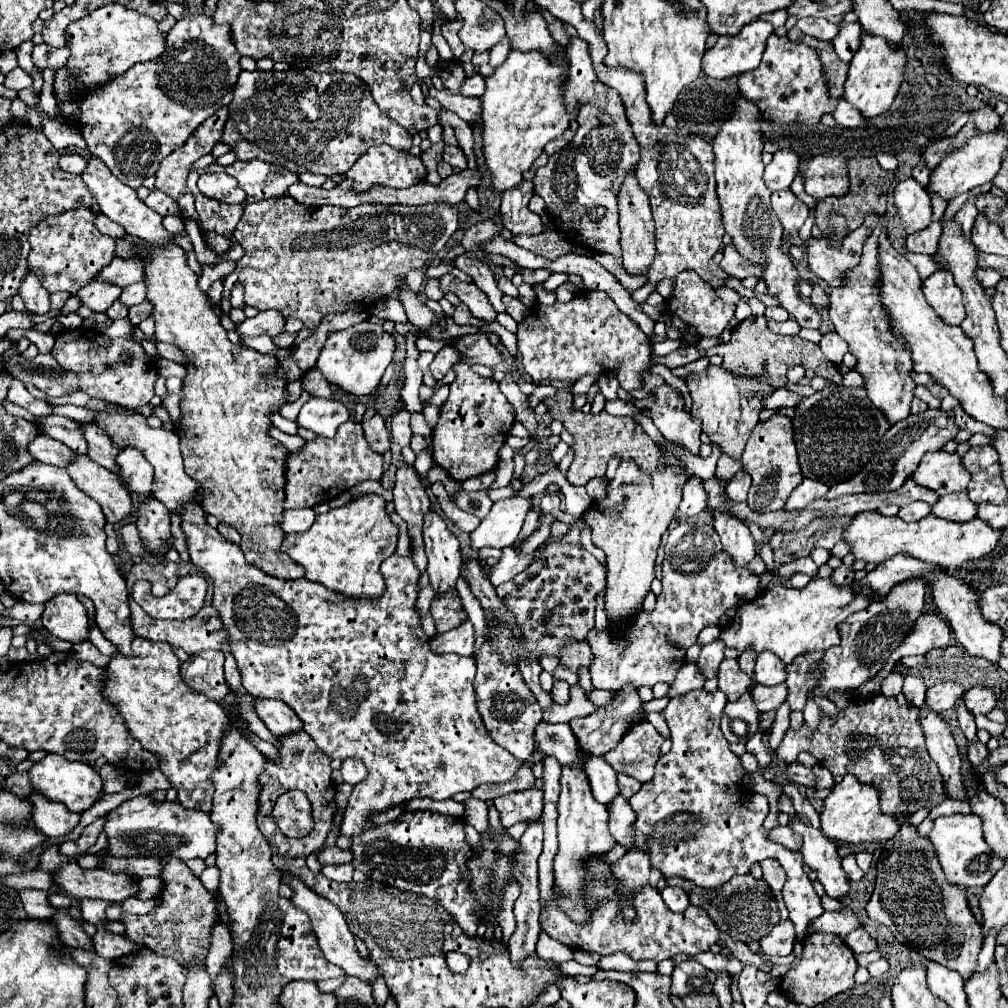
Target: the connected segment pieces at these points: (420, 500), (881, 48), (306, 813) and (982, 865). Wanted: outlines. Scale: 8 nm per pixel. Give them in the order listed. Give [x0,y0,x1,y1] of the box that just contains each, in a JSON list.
[[393,467,431,573],[843,35,907,117],[273,791,311,837],[929,815,1003,887]]

